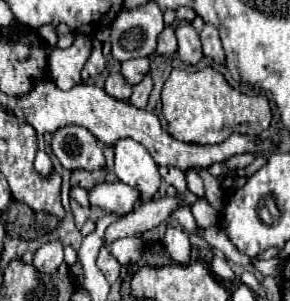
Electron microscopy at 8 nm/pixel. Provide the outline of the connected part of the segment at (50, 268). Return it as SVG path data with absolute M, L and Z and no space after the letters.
M48 242L48 244L38 248L32 264L40 274L54 274L58 270L58 266L62 264L62 260L64 260L62 244L60 242Z

